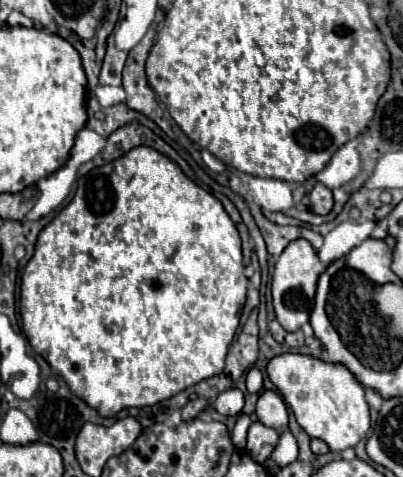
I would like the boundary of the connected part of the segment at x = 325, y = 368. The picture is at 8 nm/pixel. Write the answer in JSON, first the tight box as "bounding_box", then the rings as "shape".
{"bounding_box":[267,353,371,451],"shape":[[[281,353],[269,359],[267,377],[293,409],[297,423],[307,431],[307,435],[325,441],[331,451],[355,447],[367,435],[371,419],[363,385],[345,365],[327,363],[303,353]]]}

